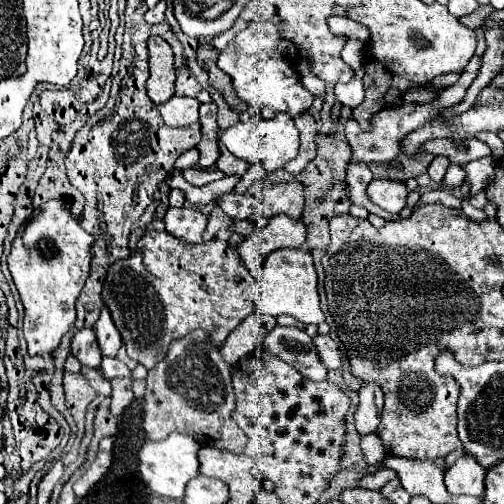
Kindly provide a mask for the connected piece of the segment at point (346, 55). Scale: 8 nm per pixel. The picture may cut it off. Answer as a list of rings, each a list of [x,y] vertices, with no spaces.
[[[348,40],[342,48],[342,58],[348,62],[352,70],[360,70],[366,62],[366,46],[358,40]]]

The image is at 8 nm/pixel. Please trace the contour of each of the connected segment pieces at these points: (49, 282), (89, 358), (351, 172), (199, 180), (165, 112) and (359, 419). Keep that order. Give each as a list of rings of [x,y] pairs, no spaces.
[[[48,200],[36,208],[34,216],[14,238],[8,268],[26,310],[24,336],[30,354],[52,354],[58,348],[60,338],[76,320],[74,302],[90,274],[92,242],[92,234],[82,230],[78,220],[56,200]]]
[[[80,330],[72,336],[70,340],[70,354],[74,358],[78,358],[78,362],[82,366],[90,366],[90,368],[98,368],[102,354],[100,348],[96,346],[96,336],[92,334],[92,330]]]
[[[352,162],[352,166],[348,166],[348,172],[346,172],[346,186],[348,186],[348,196],[354,204],[360,204],[364,206],[370,214],[377,214],[385,220],[397,220],[399,214],[390,214],[385,210],[382,210],[376,204],[370,202],[370,198],[366,196],[366,186],[368,182],[372,180],[372,172],[368,166],[364,164],[358,164],[358,162]]]
[[[188,168],[182,174],[194,186],[206,186],[206,184],[210,184],[214,180],[220,180],[224,176],[224,172],[214,170],[214,168]]]
[[[174,96],[160,104],[158,112],[168,126],[192,126],[198,124],[198,106],[200,102],[196,98]]]
[[[362,386],[358,390],[358,406],[354,412],[354,424],[360,436],[372,434],[380,420],[384,394],[380,386]]]

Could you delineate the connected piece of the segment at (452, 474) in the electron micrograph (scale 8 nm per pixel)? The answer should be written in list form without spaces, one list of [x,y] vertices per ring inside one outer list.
[[[462,456],[456,460],[456,464],[450,470],[446,470],[444,484],[450,494],[482,496],[484,476],[486,476],[486,470],[478,462],[472,462],[472,458]]]

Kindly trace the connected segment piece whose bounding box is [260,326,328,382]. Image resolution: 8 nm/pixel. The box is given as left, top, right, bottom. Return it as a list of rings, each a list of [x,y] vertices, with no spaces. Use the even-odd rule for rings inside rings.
[[[276,326],[268,334],[264,334],[260,350],[288,362],[308,380],[316,382],[326,380],[328,370],[324,370],[320,358],[316,358],[316,348],[312,346],[312,338],[300,328]]]

